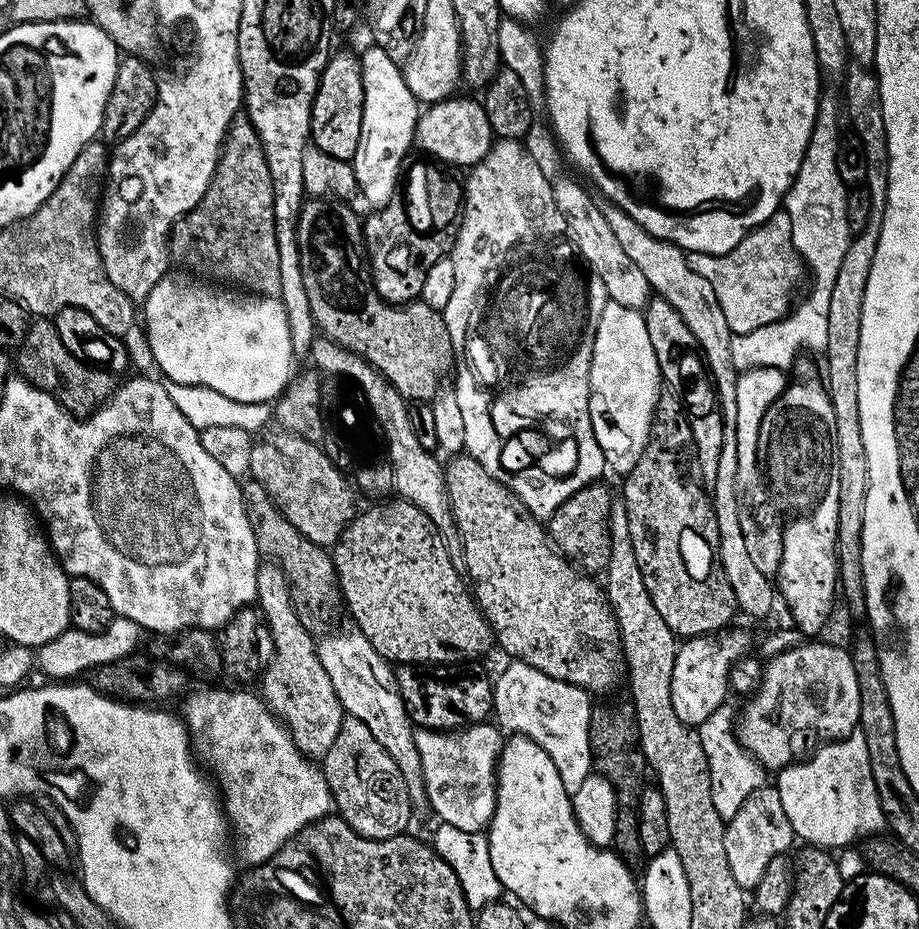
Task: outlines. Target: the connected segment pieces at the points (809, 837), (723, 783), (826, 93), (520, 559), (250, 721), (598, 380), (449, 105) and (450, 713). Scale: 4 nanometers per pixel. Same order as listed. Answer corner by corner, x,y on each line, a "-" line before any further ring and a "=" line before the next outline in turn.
855,730
849,736
821,743
819,747
813,760
803,761
804,772
796,772
797,765
790,763
775,773
774,787
778,798
782,798
786,818
790,818
793,837
804,840
800,842
808,846
841,850
855,845
861,838
883,833
886,825
864,735
=
725,711
715,712
697,725
700,742
706,753
710,767
712,799
716,811
722,819
729,820
741,809
742,803
754,792
765,785
766,770
759,761
743,748
737,735
728,724
=
825,85
820,91
815,126
804,151
802,164
787,194
782,198
783,211
790,218
791,238
796,252
801,256
805,267
812,270
812,290
783,319
767,324
766,327
759,327
748,336
732,336
732,362
738,372
758,366
788,370
795,365
800,350
822,352
826,346
831,291
834,290
839,267
849,250
852,237
848,220
848,198
838,168
838,110
840,111
839,89
=
457,454
453,455
448,461
446,467
443,469
444,480
448,490
448,498
451,504
453,518
455,520
454,528
457,533
460,531
460,540
464,543
465,565
463,564
463,567
466,569
467,579
474,589
474,599
476,603
480,605
480,611
483,612
485,620
492,626
495,643
497,645
501,644
501,646
509,652
509,657
526,661
532,668
542,670
542,674
553,676
562,682
578,686
592,694
595,694
595,692
610,691
611,688
619,682
620,675
621,678
625,675
626,665
624,653
621,651
620,630
617,626
615,614
605,596
605,589
601,587
599,583
596,585
595,582
592,581
595,579
593,579
591,575
581,571
567,556
561,555
559,551
554,550
545,525
541,523
537,517
531,514
525,514
516,496
514,496
503,483
500,485
499,483
501,483
501,481
497,479
497,477
488,474
482,465
476,461
475,457
469,454
=
200,688
191,692
183,697
182,719
195,755
216,771
224,815
228,817
231,831
240,835
240,848
249,860
247,863
265,864
291,836
333,811
332,791
321,765
300,753
287,727
257,693
256,697
252,692
227,692
224,688
=
608,300
601,321
598,322
594,342
589,374
589,410
590,422
593,423
598,446
605,455
609,473
627,474
634,470
635,463
647,446
652,416
662,391
660,376
662,370
646,330
643,311
=
449,98
427,105
421,111
416,123
415,147
429,152
441,165
457,164
463,170
471,169
473,164
482,162
492,149
494,133
490,126
490,118
486,118
486,110
479,99
456,100
=
411,665
396,671
396,684
413,725
424,730
459,730
469,724
483,724
494,712
494,688
484,676
476,676
472,684
466,677
452,676
444,681
434,676
430,681
420,678

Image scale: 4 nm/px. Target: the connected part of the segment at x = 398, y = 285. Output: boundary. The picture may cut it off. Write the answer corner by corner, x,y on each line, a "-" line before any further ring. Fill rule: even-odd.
393,198
387,204
372,210
363,221
363,236
366,245
366,257
372,263
370,273
372,283
381,299
391,304
405,305
420,300
422,284
434,262
442,259
446,244
440,240
431,240
412,229
408,221
408,212
400,198

